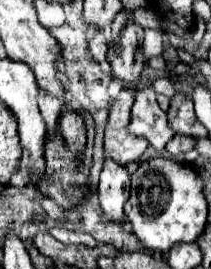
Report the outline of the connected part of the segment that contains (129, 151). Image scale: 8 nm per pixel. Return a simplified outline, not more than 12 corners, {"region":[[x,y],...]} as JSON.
{"region":[[123,90],[105,126],[105,154],[121,166],[147,142],[127,134],[133,96]]}

